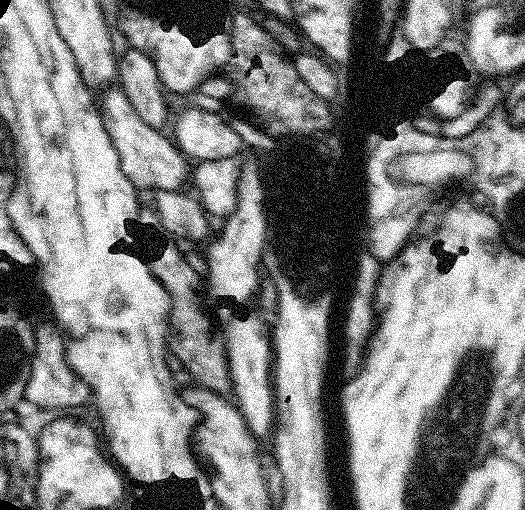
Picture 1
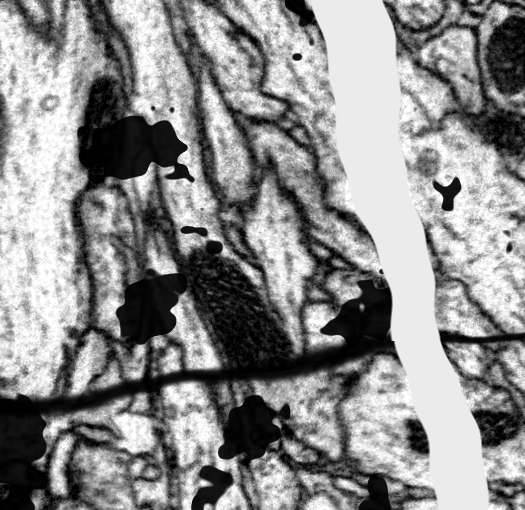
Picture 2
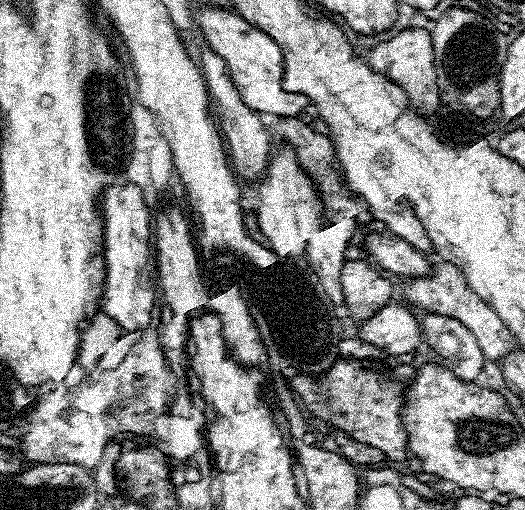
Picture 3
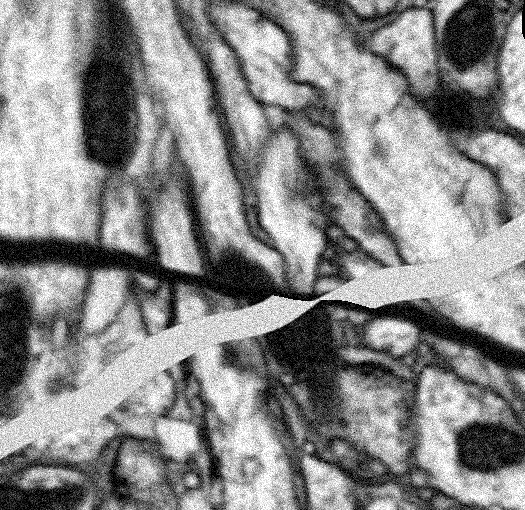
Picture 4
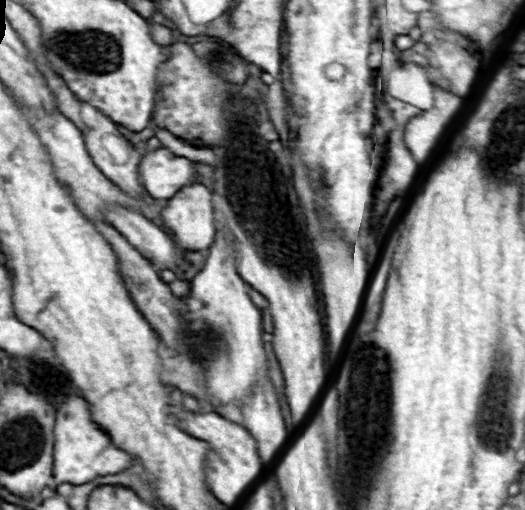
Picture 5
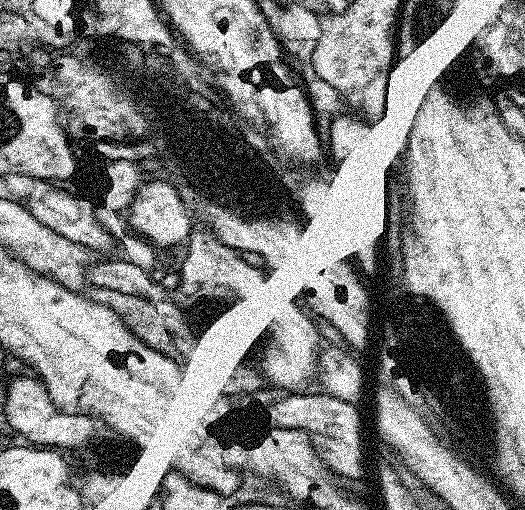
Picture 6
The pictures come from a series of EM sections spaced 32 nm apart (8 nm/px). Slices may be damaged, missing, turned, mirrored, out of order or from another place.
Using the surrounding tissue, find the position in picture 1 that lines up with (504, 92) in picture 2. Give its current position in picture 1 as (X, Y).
(16, 333)

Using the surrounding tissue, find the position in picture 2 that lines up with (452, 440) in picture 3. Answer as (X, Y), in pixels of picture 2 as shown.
(402, 440)

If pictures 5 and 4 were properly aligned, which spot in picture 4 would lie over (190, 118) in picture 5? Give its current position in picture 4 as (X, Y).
(377, 394)

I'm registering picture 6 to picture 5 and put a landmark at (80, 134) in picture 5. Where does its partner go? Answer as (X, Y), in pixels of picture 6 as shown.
(21, 207)

